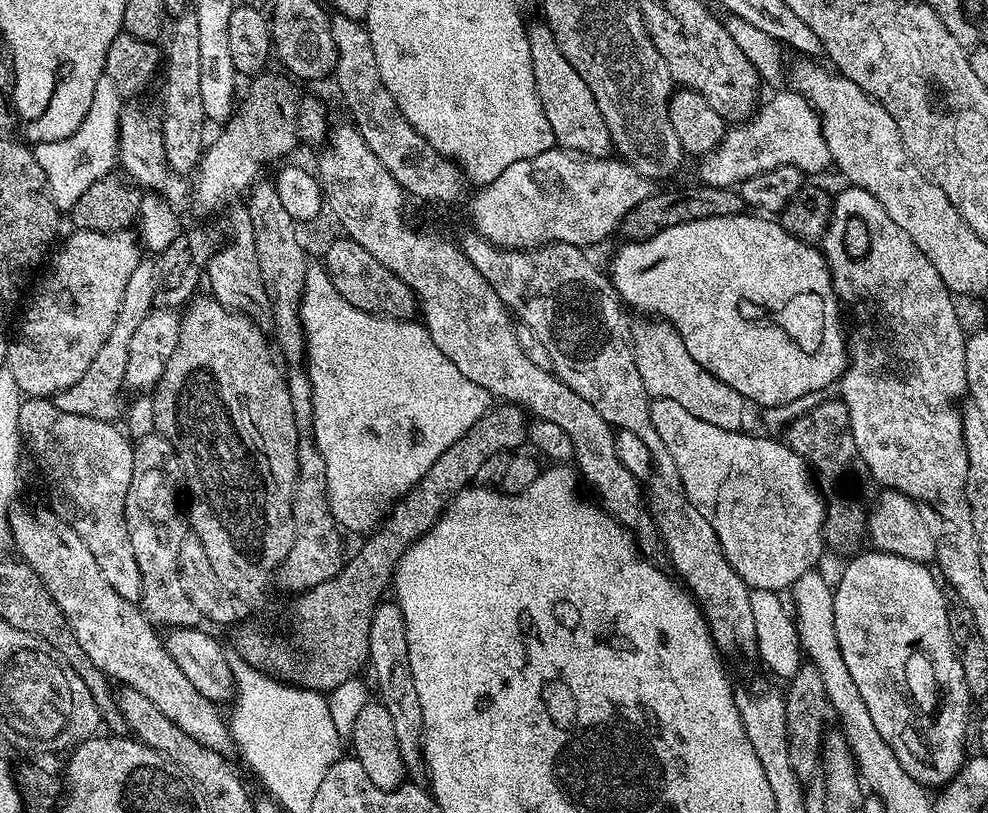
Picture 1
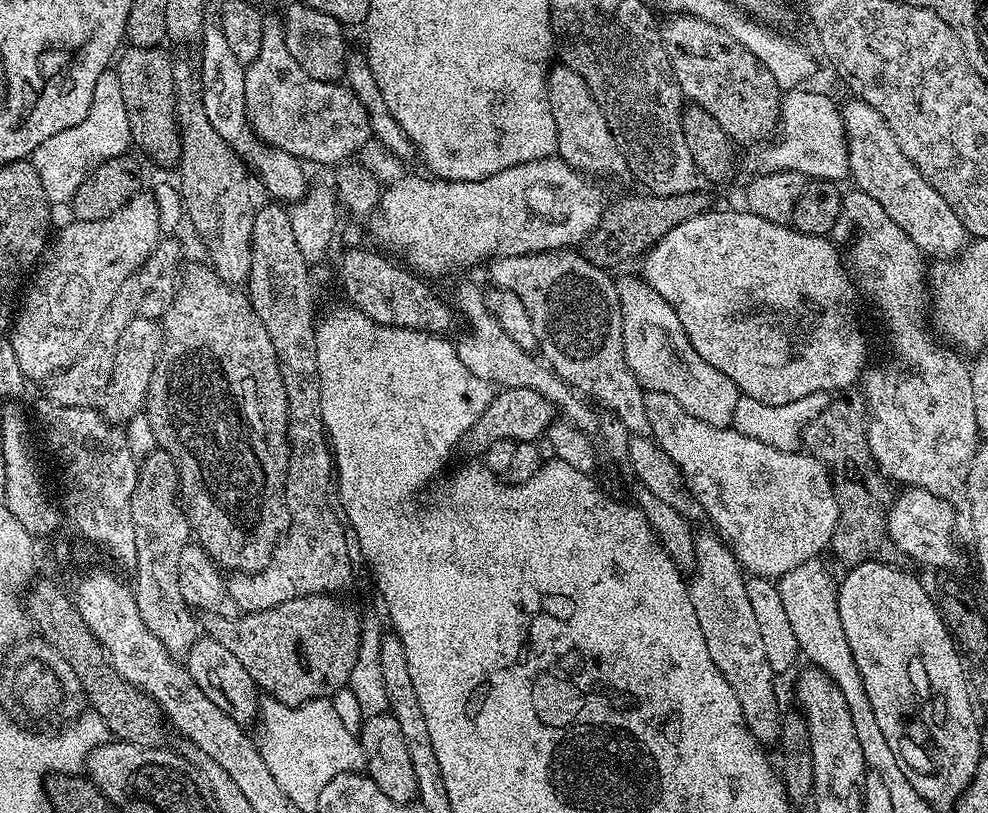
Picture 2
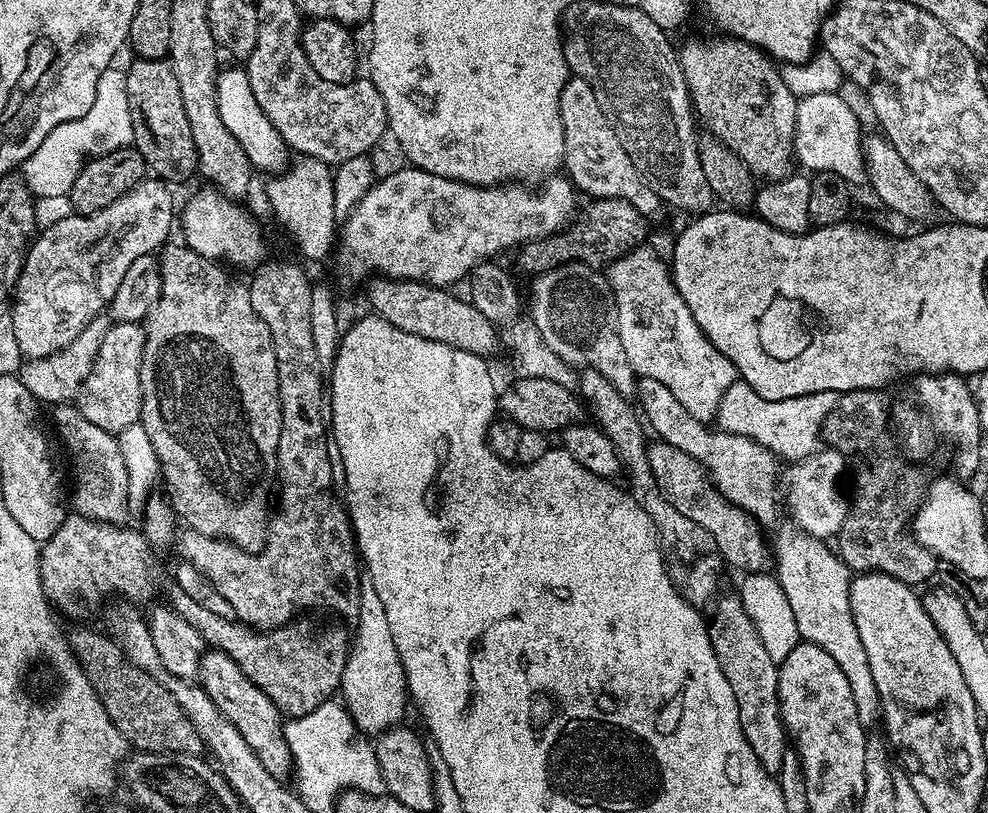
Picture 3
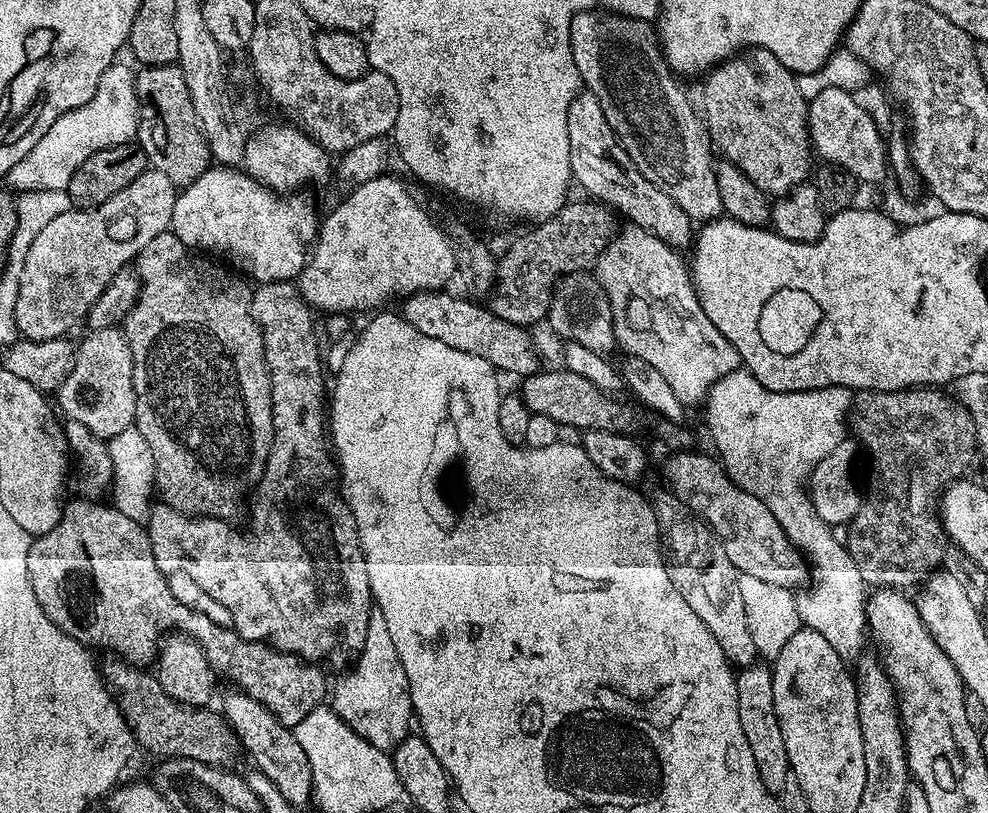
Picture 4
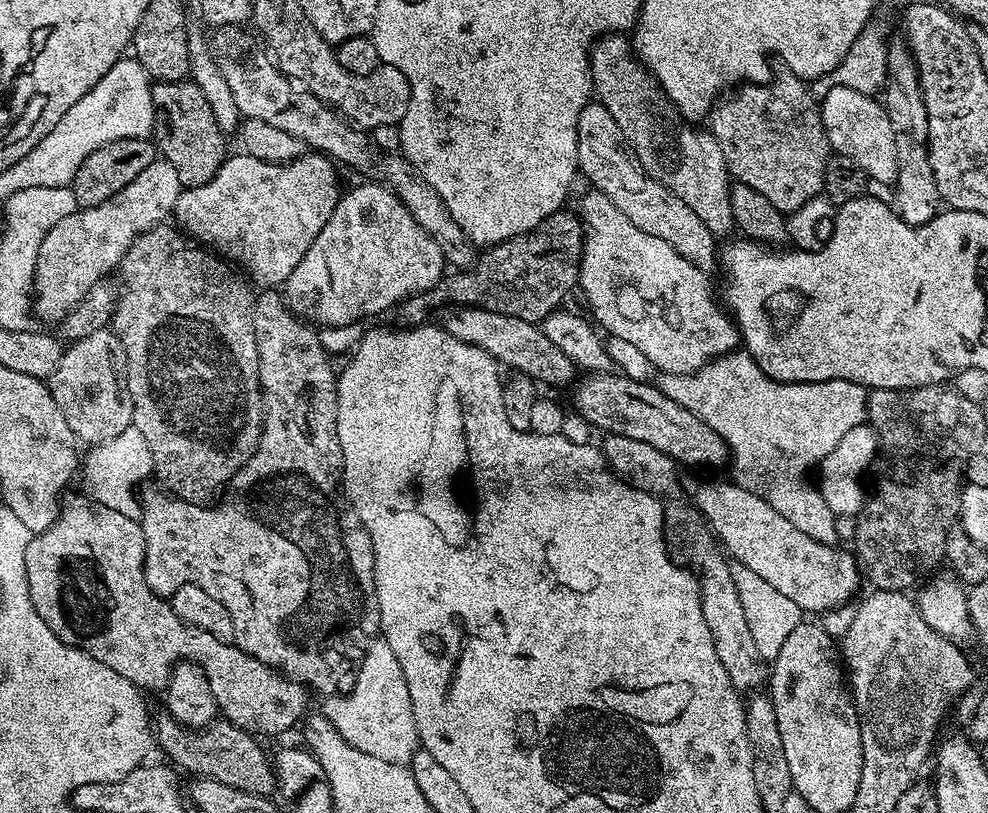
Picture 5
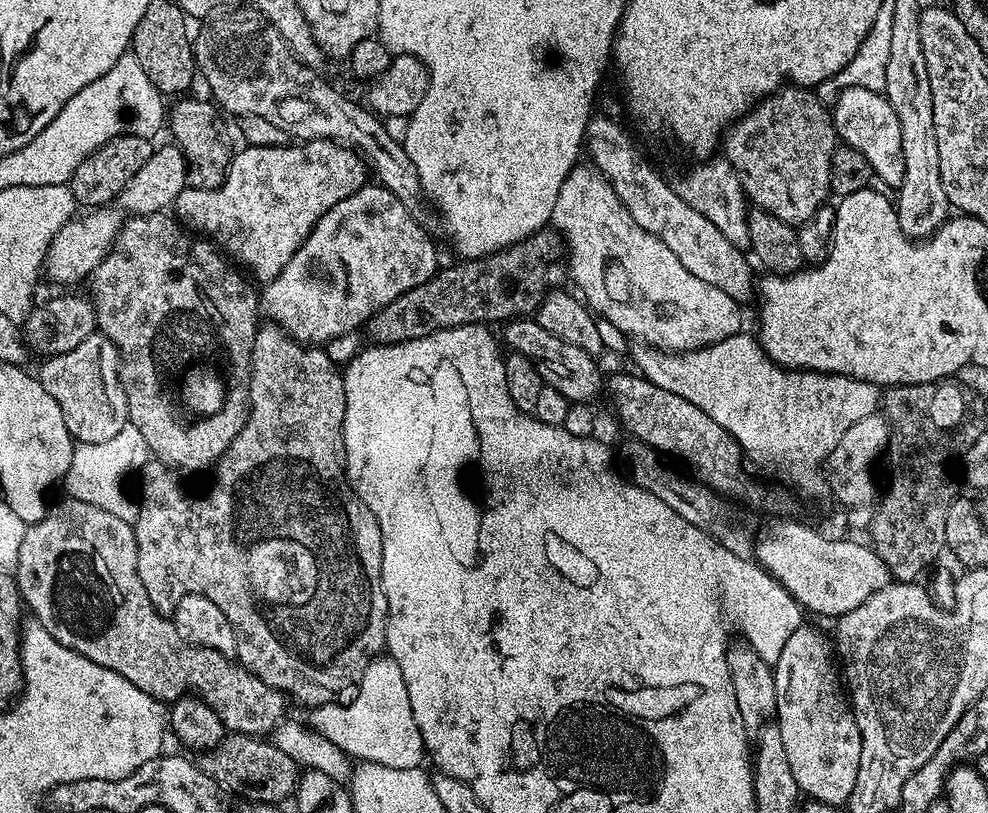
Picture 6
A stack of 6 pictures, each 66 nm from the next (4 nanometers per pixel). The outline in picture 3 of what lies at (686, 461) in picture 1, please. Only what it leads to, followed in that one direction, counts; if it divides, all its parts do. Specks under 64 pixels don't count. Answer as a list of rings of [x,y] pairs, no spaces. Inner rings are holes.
[[[639,377],[634,396],[635,399],[640,399],[638,408],[647,427],[651,431],[653,428],[663,443],[682,450],[682,454],[690,454],[690,458],[698,461],[704,467],[713,486],[734,507],[740,508],[760,522],[775,518],[776,499],[780,496],[782,464],[774,453],[766,450],[758,442],[745,436],[736,436],[733,432],[723,430],[708,432],[709,425],[698,418],[693,418],[684,409],[682,402],[678,402],[678,398],[674,398],[674,394],[666,390],[662,382],[654,382],[654,378]],[[817,450],[805,460],[793,463],[784,472],[784,500],[796,519],[795,527],[818,540],[827,541],[828,536],[835,537],[839,533],[842,522],[846,522],[850,511],[849,501],[840,493],[840,475],[844,472],[845,453],[839,450]]]

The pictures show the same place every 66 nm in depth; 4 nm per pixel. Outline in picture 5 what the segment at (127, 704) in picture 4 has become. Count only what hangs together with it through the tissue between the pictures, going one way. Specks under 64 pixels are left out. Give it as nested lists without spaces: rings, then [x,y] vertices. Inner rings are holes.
[[[161,714],[154,720],[154,740],[177,769],[185,768],[193,772],[193,777],[226,782],[226,786],[234,786],[234,790],[255,796],[271,797],[277,791],[276,766],[270,752],[268,756],[253,733],[234,726],[229,720],[217,718],[205,728],[188,728],[174,717]]]

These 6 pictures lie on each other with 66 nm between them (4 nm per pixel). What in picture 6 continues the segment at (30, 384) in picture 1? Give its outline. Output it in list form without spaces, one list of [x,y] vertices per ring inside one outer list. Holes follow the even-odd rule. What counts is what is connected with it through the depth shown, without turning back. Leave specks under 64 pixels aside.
[[[168,142],[165,148],[157,147],[146,158],[142,170],[126,182],[126,190],[118,194],[115,206],[105,206],[85,211],[79,218],[73,218],[56,232],[50,242],[46,257],[46,276],[56,284],[76,284],[79,280],[87,281],[95,268],[108,257],[112,245],[116,243],[120,229],[124,226],[125,214],[129,217],[148,216],[152,212],[164,212],[175,205],[178,194],[186,187],[186,161],[175,143]],[[116,207],[128,213],[120,213]],[[81,219],[81,220],[80,220]]]

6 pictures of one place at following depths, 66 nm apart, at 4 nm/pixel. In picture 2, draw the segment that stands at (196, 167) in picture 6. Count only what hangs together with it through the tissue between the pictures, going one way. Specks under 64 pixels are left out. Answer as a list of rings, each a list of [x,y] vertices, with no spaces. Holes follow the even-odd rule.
[[[125,47],[119,53],[114,64],[114,71],[118,78],[118,86],[122,86],[122,102],[126,102],[126,118],[130,122],[132,144],[144,148],[144,152],[160,168],[175,169],[180,163],[181,141],[180,129],[177,123],[178,115],[178,89],[174,82],[173,57],[164,53],[163,47],[159,48],[133,48]]]

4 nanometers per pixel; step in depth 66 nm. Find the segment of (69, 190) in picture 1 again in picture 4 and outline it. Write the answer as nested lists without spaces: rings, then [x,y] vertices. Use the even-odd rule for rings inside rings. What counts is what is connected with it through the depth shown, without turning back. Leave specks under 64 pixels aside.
[[[114,62],[105,70],[98,82],[98,90],[94,90],[94,98],[90,98],[86,106],[78,106],[78,110],[62,114],[62,118],[58,118],[58,122],[54,122],[54,126],[42,134],[34,150],[30,150],[30,154],[26,154],[26,158],[22,158],[22,162],[17,162],[14,170],[10,170],[6,184],[13,193],[66,190],[70,186],[70,178],[74,178],[74,170],[78,170],[78,166],[82,166],[90,154],[136,140],[142,105],[136,97],[133,69],[120,63]]]

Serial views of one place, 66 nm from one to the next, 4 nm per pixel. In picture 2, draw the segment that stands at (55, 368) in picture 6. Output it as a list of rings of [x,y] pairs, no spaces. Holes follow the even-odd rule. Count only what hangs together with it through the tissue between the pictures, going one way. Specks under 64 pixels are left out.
[[[139,314],[133,315],[132,321],[126,326],[122,338],[118,338],[118,350],[112,377],[108,379],[108,387],[102,393],[102,415],[109,424],[117,426],[127,425],[129,420],[141,415],[145,411],[148,402],[148,391],[150,390],[150,378],[154,378],[154,366],[160,357],[160,351],[164,348],[164,330],[157,321],[148,320]]]

